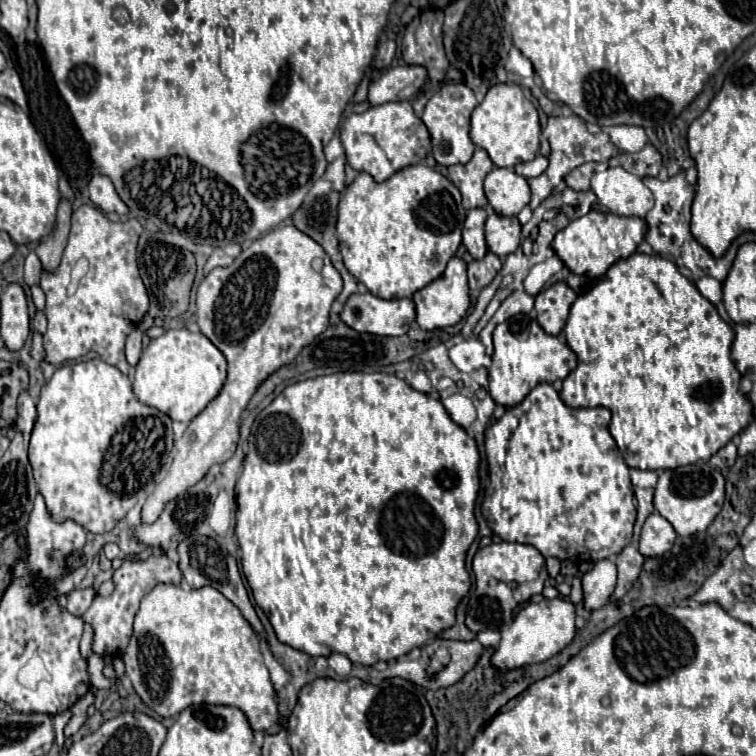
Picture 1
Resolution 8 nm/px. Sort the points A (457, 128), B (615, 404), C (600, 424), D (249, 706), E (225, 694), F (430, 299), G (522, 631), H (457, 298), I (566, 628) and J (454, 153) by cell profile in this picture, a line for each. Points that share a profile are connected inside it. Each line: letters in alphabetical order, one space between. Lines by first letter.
A J
B
C
D E
F H
G I

